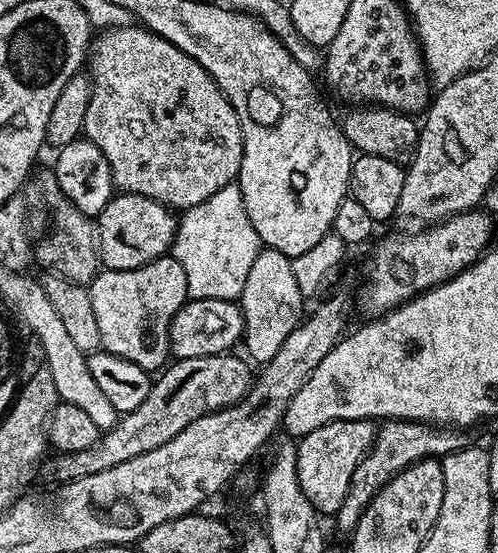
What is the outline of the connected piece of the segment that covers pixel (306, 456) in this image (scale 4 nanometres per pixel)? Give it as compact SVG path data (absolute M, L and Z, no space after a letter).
M367 421L357 422L329 422L320 428L316 428L310 434L301 435L302 444L296 453L296 465L298 467L298 482L302 485L302 491L308 496L315 511L319 515L334 516L339 508L344 504L345 497L348 496L350 485L352 484L352 474L357 466L367 456L372 446L372 430Z

